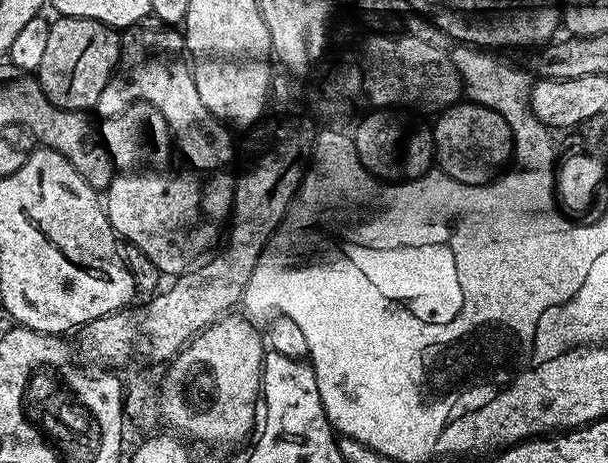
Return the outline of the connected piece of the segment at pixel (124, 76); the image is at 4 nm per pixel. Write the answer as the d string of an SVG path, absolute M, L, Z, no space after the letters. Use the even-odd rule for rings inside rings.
M137 25L123 32L118 64L120 80L109 78L102 89L102 97L95 106L97 112L101 111L101 116L119 115L125 110L126 104L131 105L137 101L159 104L164 93L188 93L190 97L195 96L196 86L186 58L183 34L168 25L148 26ZM120 95L124 95L125 103L120 100Z

